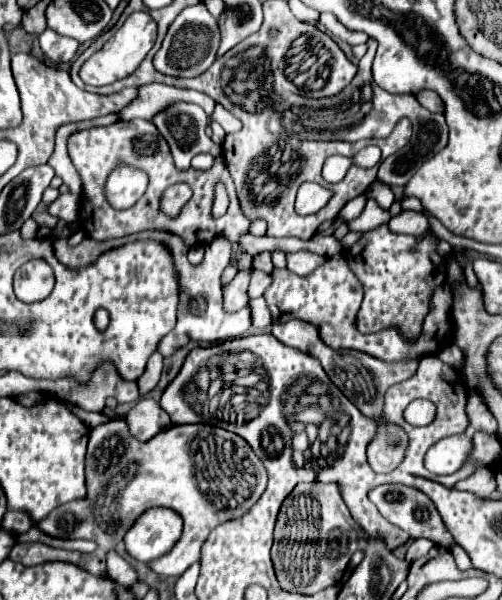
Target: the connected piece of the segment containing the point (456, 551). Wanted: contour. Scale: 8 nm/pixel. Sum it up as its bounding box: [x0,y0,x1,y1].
[451,547,473,569]

